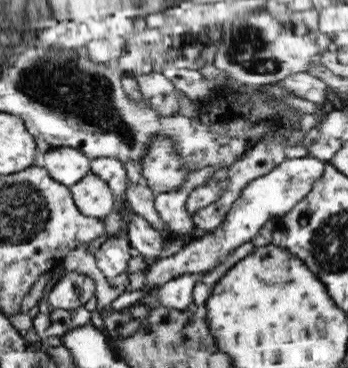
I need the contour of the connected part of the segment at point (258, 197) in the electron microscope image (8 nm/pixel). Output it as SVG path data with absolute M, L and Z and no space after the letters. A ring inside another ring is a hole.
M311 155L286 158L265 176L252 180L243 189L241 196L233 204L233 208L229 210L227 220L213 234L198 236L194 241L184 243L182 249L175 255L157 260L153 265L149 265L141 288L151 290L180 275L203 275L213 269L218 263L226 260L237 246L253 241L267 221L271 218L278 220L301 202L311 191L313 184L323 176L323 168L324 161L317 160Z

